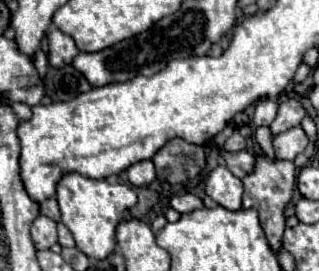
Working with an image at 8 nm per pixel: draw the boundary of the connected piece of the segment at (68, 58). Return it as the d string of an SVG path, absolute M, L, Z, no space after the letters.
M49 27L49 33L47 33L47 39L49 39L49 65L51 67L65 67L65 65L71 65L73 57L79 53L79 49L75 47L75 41L61 33L57 27Z

